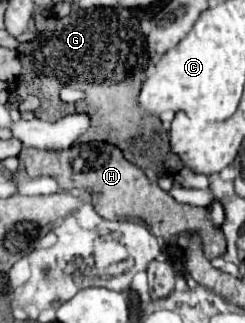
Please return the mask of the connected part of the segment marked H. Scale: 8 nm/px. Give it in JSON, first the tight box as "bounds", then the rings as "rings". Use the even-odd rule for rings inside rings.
{"bounds":[19,141,225,259],"rings":[[[93,141],[57,153],[25,147],[19,159],[25,163],[29,177],[51,175],[65,191],[81,189],[81,187],[89,189],[93,193],[95,211],[105,219],[139,219],[149,227],[149,231],[155,237],[163,237],[163,239],[173,237],[169,233],[183,233],[183,231],[199,233],[207,259],[221,257],[225,253],[225,237],[221,229],[213,227],[213,223],[209,221],[207,209],[177,203],[169,193],[159,189],[159,185],[151,183],[137,165],[127,161],[117,147],[109,143]]]}

